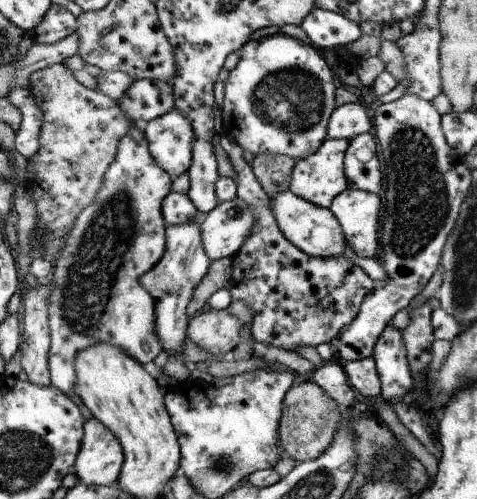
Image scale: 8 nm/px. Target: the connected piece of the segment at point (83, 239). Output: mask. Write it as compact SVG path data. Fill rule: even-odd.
M137 125L132 128L127 136L124 136L122 143L119 145L118 155L115 157L114 163L107 169L106 178L103 181L103 187L99 189L98 196L95 200L86 208L80 212L78 220L73 225L72 229L67 235L65 241L66 245L61 249L60 255L53 262L53 274L52 284L53 290L50 297L50 332L51 332L51 349L49 357L49 369L51 372L51 385L56 386L58 389L63 390L66 393L72 387L75 387L76 381L76 369L75 361L78 357L78 353L83 349L90 348L91 345L108 342L114 344L120 349L123 349L127 354L131 354L133 358L140 361L141 364L155 363L163 359L162 351L163 345L156 335L156 312L155 303L152 296L140 283L138 283L138 277L144 275L155 267L156 263L160 261L162 254L165 250L166 236L165 231L167 228L161 212L161 203L164 197L171 192L171 188L174 187L174 179L170 177L169 173L164 171L157 163L155 158L152 157L150 152L150 143L147 141L146 133Z

